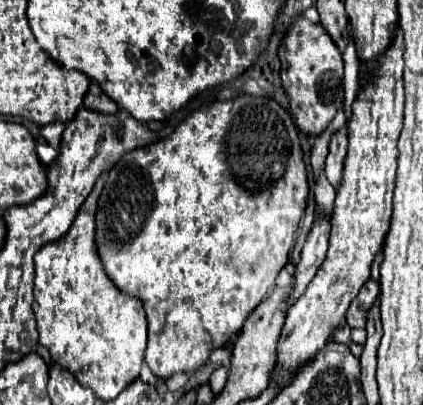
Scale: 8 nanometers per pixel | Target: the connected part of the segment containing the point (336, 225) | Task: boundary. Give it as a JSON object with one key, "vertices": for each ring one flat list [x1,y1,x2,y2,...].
{"vertices":[[401,31,393,39,393,47,381,57,377,83,359,91,353,103,353,119,349,123,349,155,345,161,345,181,335,199,331,219,329,251,325,263,311,279,305,295,287,311,283,333,277,341,277,361,271,371,273,383,283,389,291,383,301,367,313,359,325,343,333,339,335,329,347,325,347,309,359,289,371,279,371,265,385,245,389,231,389,215,393,211,393,187,397,169,397,139,403,127,403,47]]}

